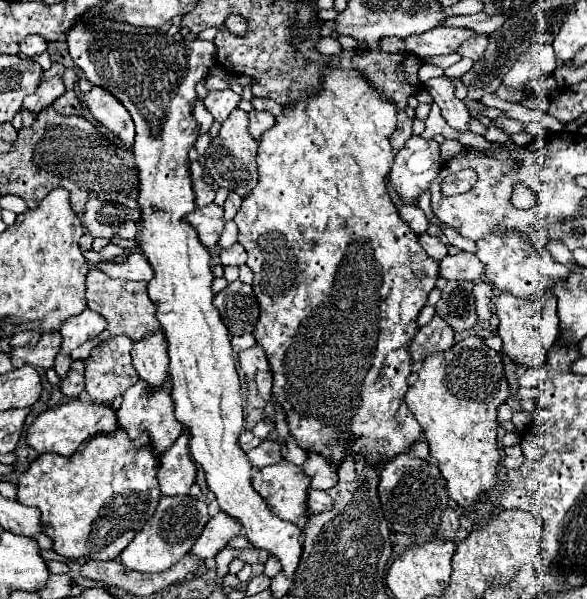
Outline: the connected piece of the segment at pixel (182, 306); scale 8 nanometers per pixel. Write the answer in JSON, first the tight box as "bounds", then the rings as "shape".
{"bounds":[67,17,301,577],"shape":[[[81,17],[67,33],[67,45],[75,65],[85,73],[87,81],[113,93],[135,121],[137,135],[131,151],[135,157],[135,167],[139,171],[137,205],[141,209],[137,245],[141,247],[143,255],[147,257],[149,265],[155,271],[155,277],[149,281],[149,297],[157,307],[157,321],[161,323],[161,329],[169,343],[169,359],[171,359],[169,375],[173,385],[171,395],[175,401],[175,417],[191,433],[189,441],[191,457],[205,469],[207,485],[215,493],[221,511],[235,517],[243,525],[251,545],[275,555],[283,565],[283,573],[287,577],[293,577],[293,571],[301,557],[301,529],[293,523],[275,517],[269,511],[267,503],[251,487],[251,463],[249,457],[243,453],[243,449],[237,445],[237,439],[243,431],[243,401],[239,391],[239,375],[235,369],[227,327],[223,325],[219,311],[213,305],[213,291],[211,291],[213,273],[209,267],[211,257],[209,251],[199,241],[199,235],[195,233],[193,225],[187,225],[185,221],[185,215],[189,215],[197,207],[193,181],[191,181],[191,167],[189,167],[191,165],[189,149],[195,145],[199,135],[199,123],[193,117],[195,83],[203,75],[207,75],[207,69],[215,63],[215,53],[217,53],[215,43],[197,41],[197,39],[181,41],[181,37],[173,39],[167,33],[151,33],[151,35],[119,33],[95,27]]]}

